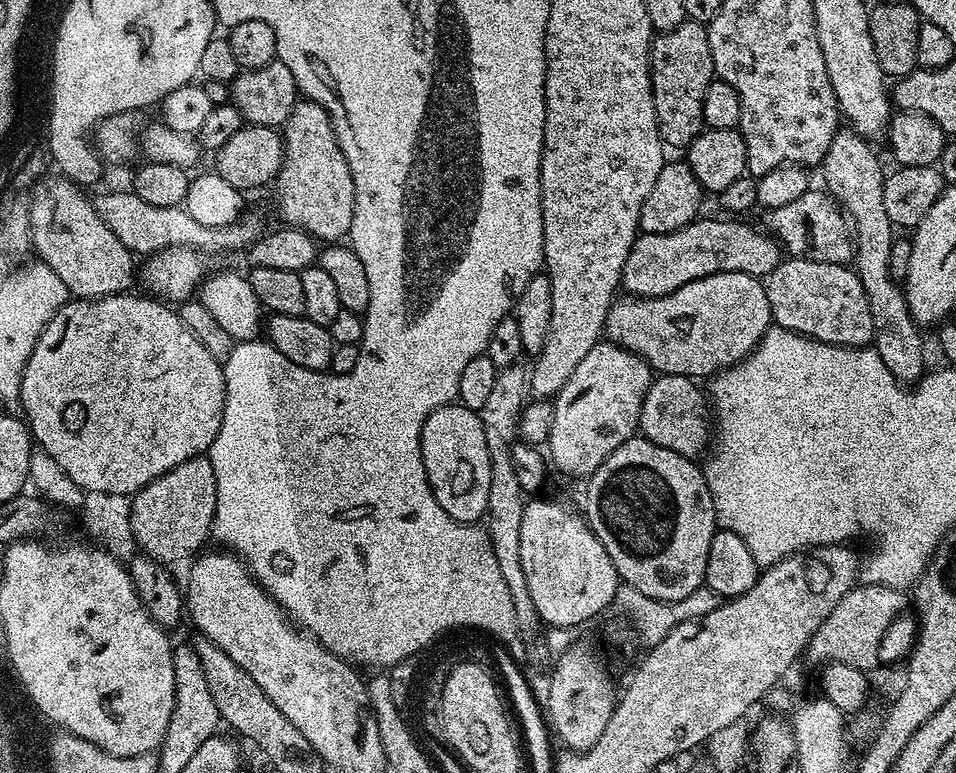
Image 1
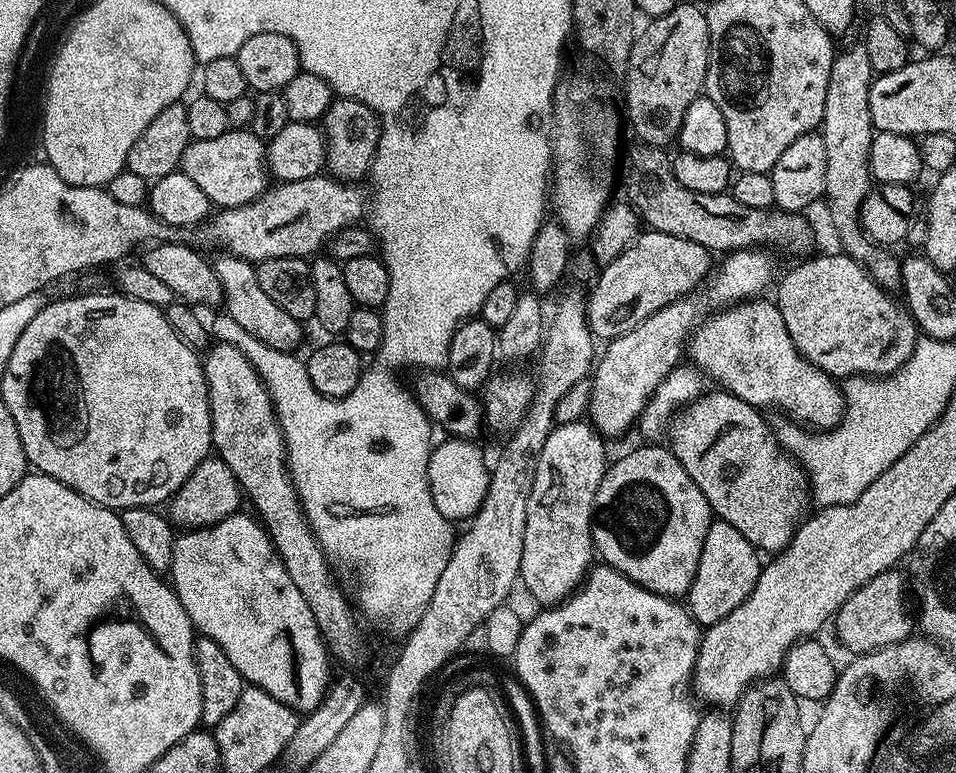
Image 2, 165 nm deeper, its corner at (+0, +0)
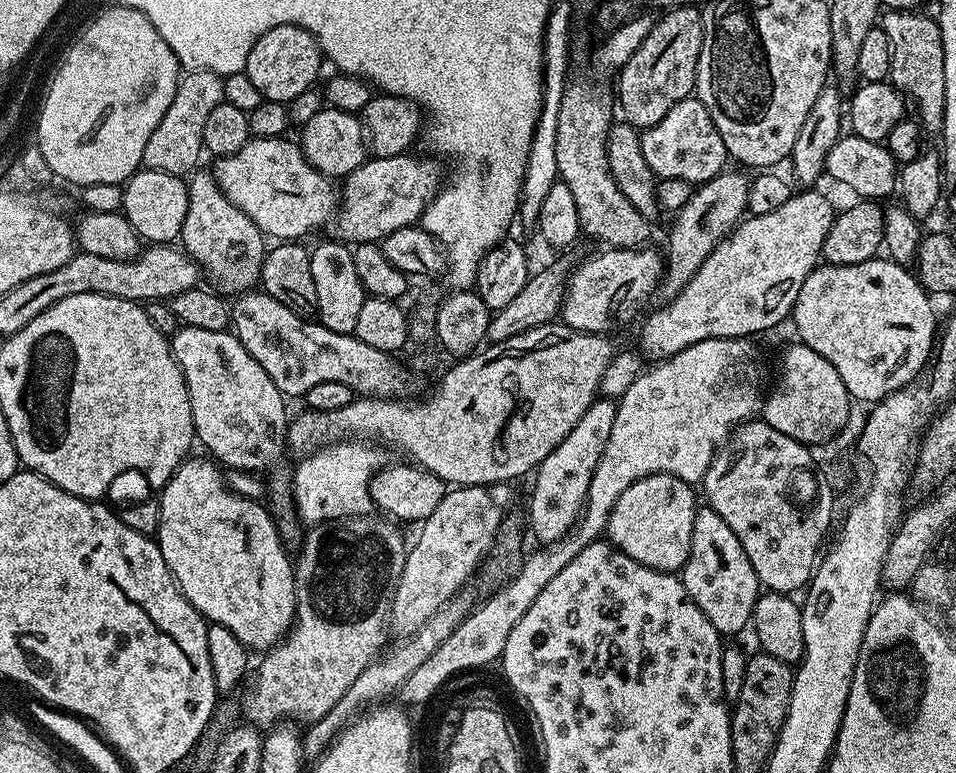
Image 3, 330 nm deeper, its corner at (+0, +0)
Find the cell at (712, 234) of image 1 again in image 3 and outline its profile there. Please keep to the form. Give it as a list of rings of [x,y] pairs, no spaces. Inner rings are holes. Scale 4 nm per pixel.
[[[652,246],[638,248],[608,248],[600,250],[597,256],[589,258],[585,264],[577,263],[568,281],[568,290],[564,293],[562,309],[563,323],[569,324],[579,332],[612,334],[615,328],[628,324],[640,312],[640,307],[659,289],[660,277],[664,275],[664,256],[656,253]]]

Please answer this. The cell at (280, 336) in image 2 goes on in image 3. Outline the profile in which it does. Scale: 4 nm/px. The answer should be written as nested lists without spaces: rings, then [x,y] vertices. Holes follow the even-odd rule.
[[[196,170],[187,177],[188,205],[186,222],[178,237],[183,251],[200,265],[207,283],[225,298],[235,298],[241,292],[251,292],[260,284],[260,271],[266,255],[264,233],[220,192],[211,171]]]

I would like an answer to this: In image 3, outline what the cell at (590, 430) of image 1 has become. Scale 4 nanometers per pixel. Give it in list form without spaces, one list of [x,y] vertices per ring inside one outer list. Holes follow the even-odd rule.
[[[816,190],[797,191],[783,206],[778,206],[778,210],[770,214],[749,215],[741,220],[710,258],[698,266],[698,274],[682,286],[680,293],[645,320],[640,328],[639,351],[649,361],[659,362],[703,340],[756,338],[759,332],[768,332],[783,320],[787,321],[796,304],[798,290],[802,290],[802,282],[806,282],[809,274],[821,263],[826,234],[830,234],[834,219],[831,202],[822,193],[812,191]]]

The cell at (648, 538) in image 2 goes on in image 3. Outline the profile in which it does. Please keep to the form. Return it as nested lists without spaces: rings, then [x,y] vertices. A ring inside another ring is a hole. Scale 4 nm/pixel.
[[[650,474],[641,480],[635,480],[626,490],[622,490],[622,498],[614,502],[614,510],[608,515],[606,529],[607,539],[615,548],[621,548],[634,562],[642,562],[642,566],[650,566],[659,572],[679,573],[688,561],[690,554],[690,538],[694,534],[694,518],[698,507],[698,492],[695,487],[682,478],[674,478],[670,474]]]

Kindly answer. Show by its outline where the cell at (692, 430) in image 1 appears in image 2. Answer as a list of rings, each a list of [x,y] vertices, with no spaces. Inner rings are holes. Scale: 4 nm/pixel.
[[[708,390],[672,417],[666,436],[672,439],[670,451],[678,458],[678,462],[682,462],[686,474],[694,478],[694,486],[702,490],[712,508],[713,517],[734,526],[734,530],[738,530],[738,534],[742,534],[742,538],[746,538],[746,542],[750,542],[761,553],[779,554],[787,548],[796,529],[809,515],[810,485],[803,464],[799,464],[777,442],[773,425],[768,425],[763,415],[765,413],[761,409],[742,402],[742,398],[734,394]]]

